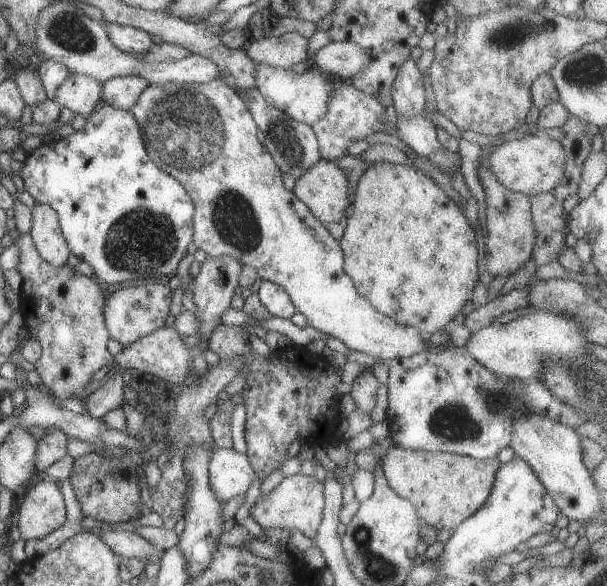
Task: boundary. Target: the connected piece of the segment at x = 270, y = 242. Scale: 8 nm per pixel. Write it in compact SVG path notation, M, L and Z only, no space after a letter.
M210 80L203 84L193 84L190 82L164 82L159 84L149 83L142 93L138 96L136 103L129 109L132 117L137 121L141 138L148 154L148 157L170 177L173 177L190 196L193 203L192 214L192 235L191 241L195 247L202 249L206 256L227 255L239 261L242 266L249 265L255 269L257 277L262 280L268 280L278 284L288 294L289 300L292 302L296 312L300 312L306 318L307 325L318 329L326 335L339 339L348 350L368 353L378 357L382 362L391 360L392 358L407 358L412 354L417 354L424 350L430 354L437 354L437 346L429 346L422 339L422 335L418 333L416 328L412 326L403 326L391 320L388 316L378 313L372 307L365 297L362 297L354 287L353 281L348 277L348 274L343 270L343 251L341 250L338 240L333 240L330 233L324 228L325 224L320 223L310 210L302 203L291 191L288 191L282 180L280 180L281 171L274 163L272 156L266 151L266 148L256 140L257 125L254 123L254 118L247 110L245 103L239 98L239 95L222 80Z

